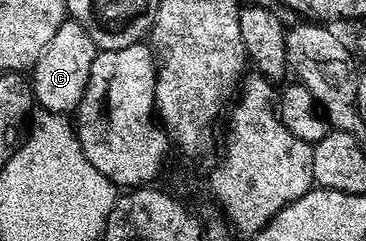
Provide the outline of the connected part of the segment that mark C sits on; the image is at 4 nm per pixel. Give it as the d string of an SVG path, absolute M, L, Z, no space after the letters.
M64 19L61 27L57 27L57 35L49 39L37 63L30 70L34 104L39 109L48 109L50 113L74 114L85 95L85 87L89 83L89 67L93 67L96 52L93 39L89 39L89 31L85 31L81 23Z

